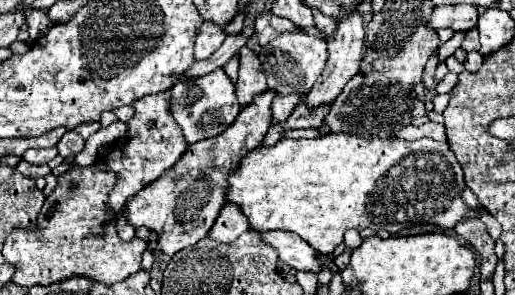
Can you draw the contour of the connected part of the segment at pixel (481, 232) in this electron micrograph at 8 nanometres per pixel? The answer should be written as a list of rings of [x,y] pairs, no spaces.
[[[468,220],[456,224],[454,232],[468,242],[480,256],[480,274],[482,278],[490,278],[496,268],[496,252],[494,252],[494,240],[486,232],[486,226],[480,220]]]

